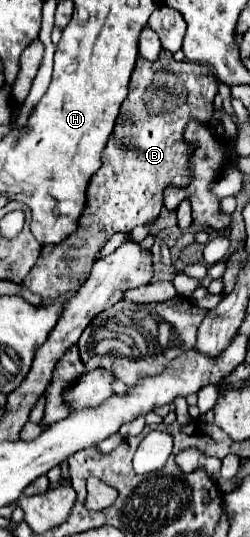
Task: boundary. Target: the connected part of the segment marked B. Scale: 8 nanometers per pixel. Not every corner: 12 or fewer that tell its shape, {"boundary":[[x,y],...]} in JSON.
{"boundary":[[138,57],[78,231],[42,247],[24,287],[46,303],[86,281],[114,233],[188,187],[190,119],[218,81]]}

